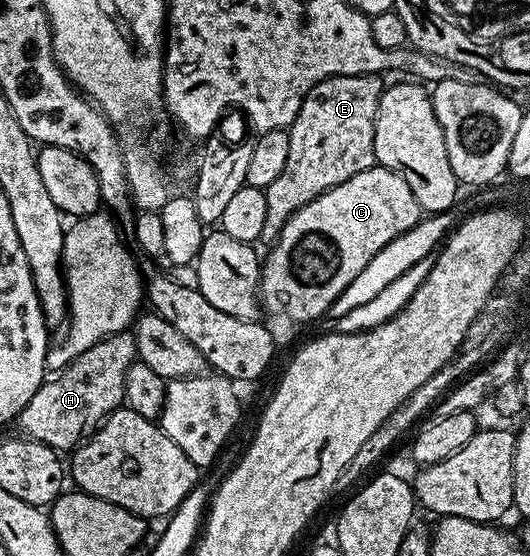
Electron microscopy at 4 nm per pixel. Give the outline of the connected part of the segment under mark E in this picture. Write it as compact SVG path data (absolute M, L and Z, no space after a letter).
M377 74L336 76L316 84L308 92L296 120L288 128L288 164L265 189L268 213L264 219L263 243L275 242L286 221L316 195L374 167L376 108L384 89L382 80Z

